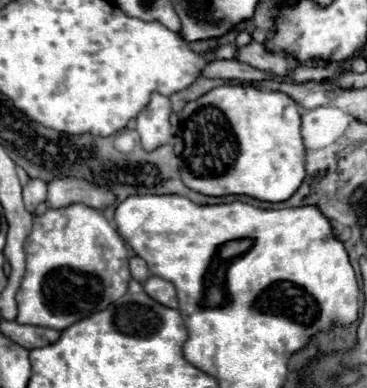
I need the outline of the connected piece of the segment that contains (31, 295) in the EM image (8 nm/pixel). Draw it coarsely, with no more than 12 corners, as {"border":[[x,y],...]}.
{"border":[[104,214],[36,216],[16,322],[66,330],[128,290]]}

